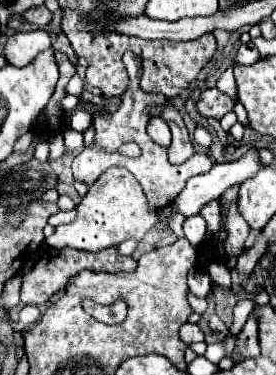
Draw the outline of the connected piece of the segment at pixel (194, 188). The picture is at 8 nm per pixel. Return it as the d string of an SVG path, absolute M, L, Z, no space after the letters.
M248 152L244 154L240 160L234 160L234 162L226 162L226 164L214 164L212 170L208 174L200 174L200 176L192 176L192 180L186 182L186 186L182 188L182 192L176 196L176 200L168 206L170 208L170 214L164 218L164 216L158 216L158 228L156 228L156 234L158 236L164 236L168 230L170 230L170 220L174 214L182 214L184 218L190 218L190 216L196 216L200 214L200 210L210 202L210 200L216 200L220 198L230 186L234 184L242 184L244 180L252 178L256 172L260 170L260 164L258 164L258 158L256 158L256 152Z

